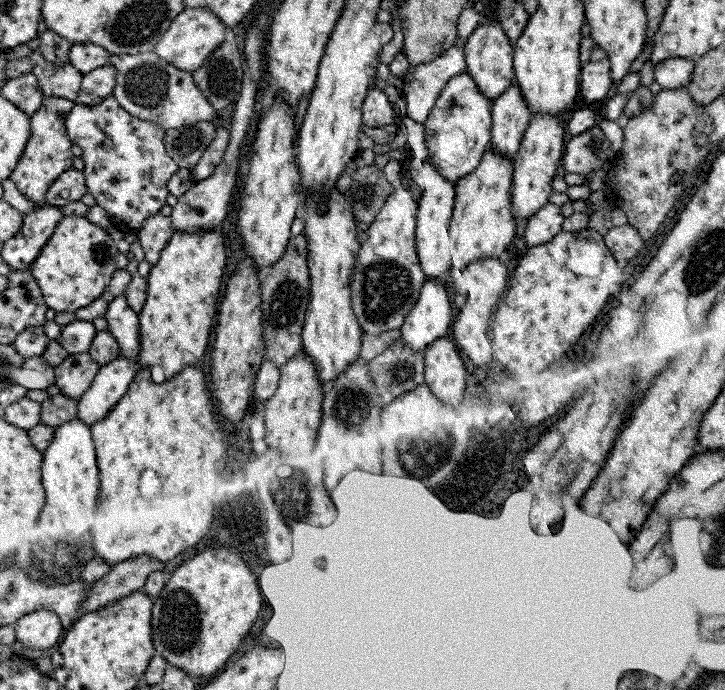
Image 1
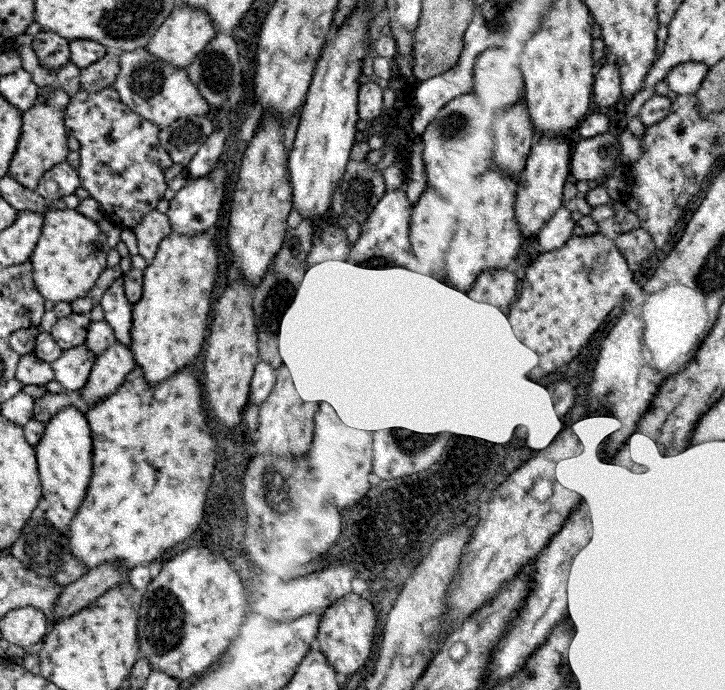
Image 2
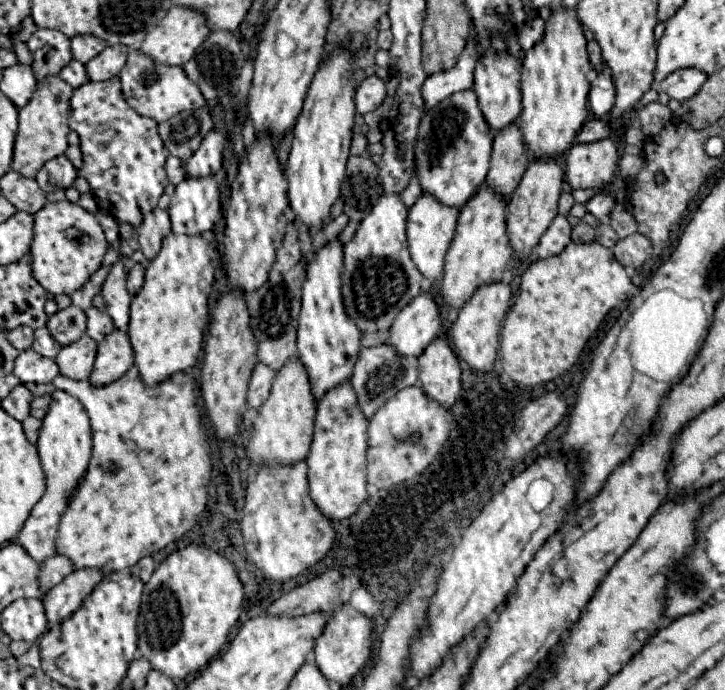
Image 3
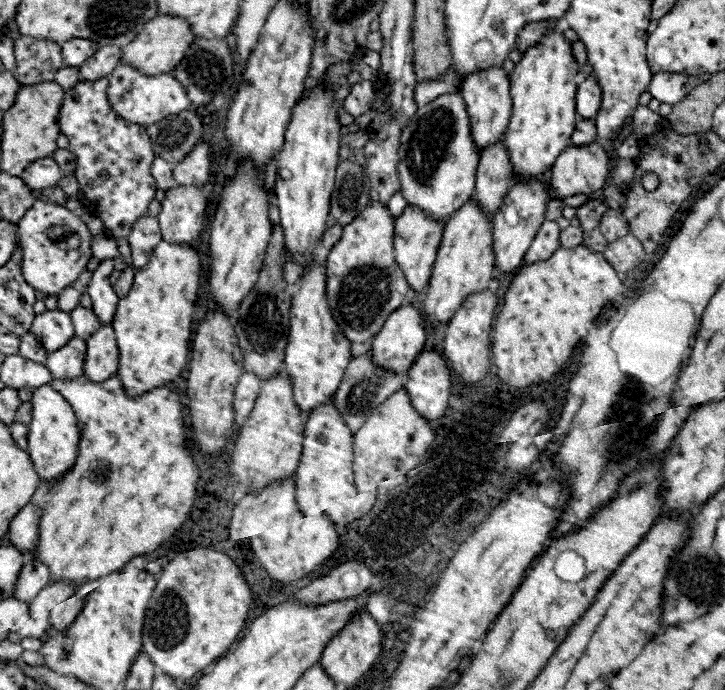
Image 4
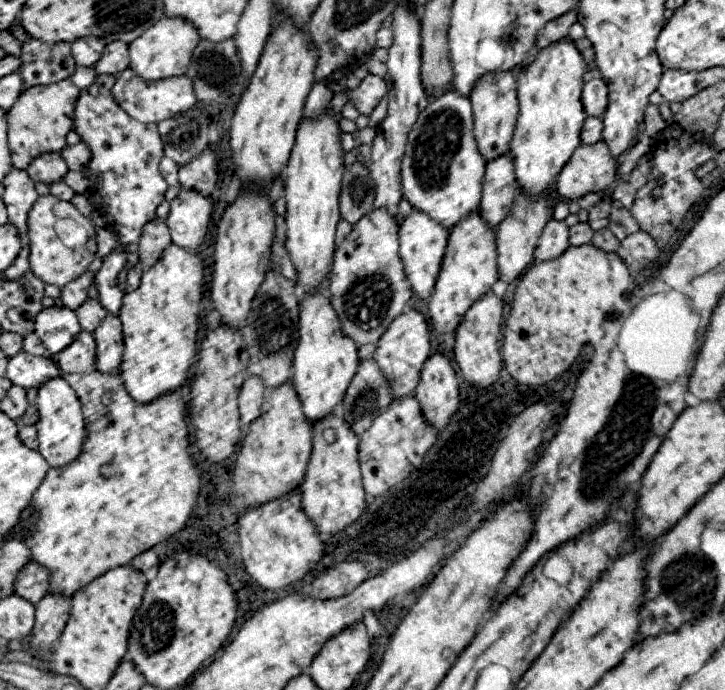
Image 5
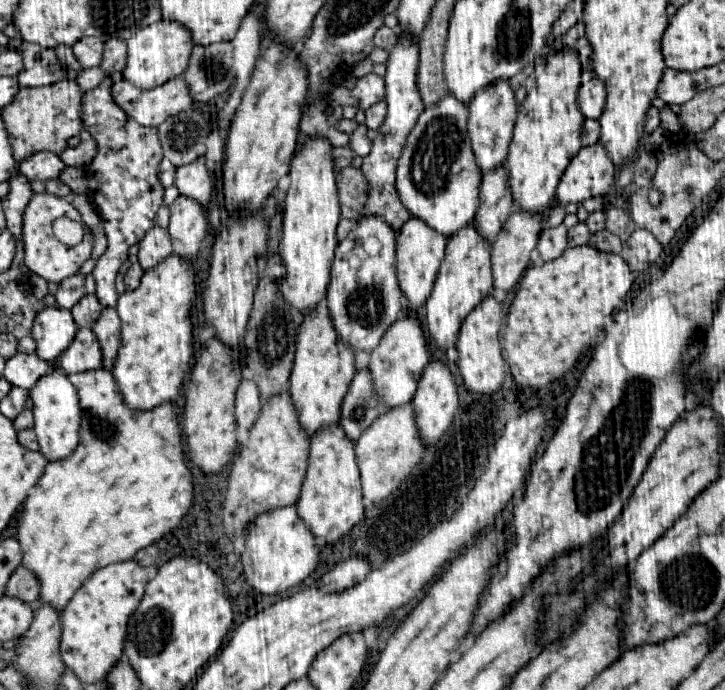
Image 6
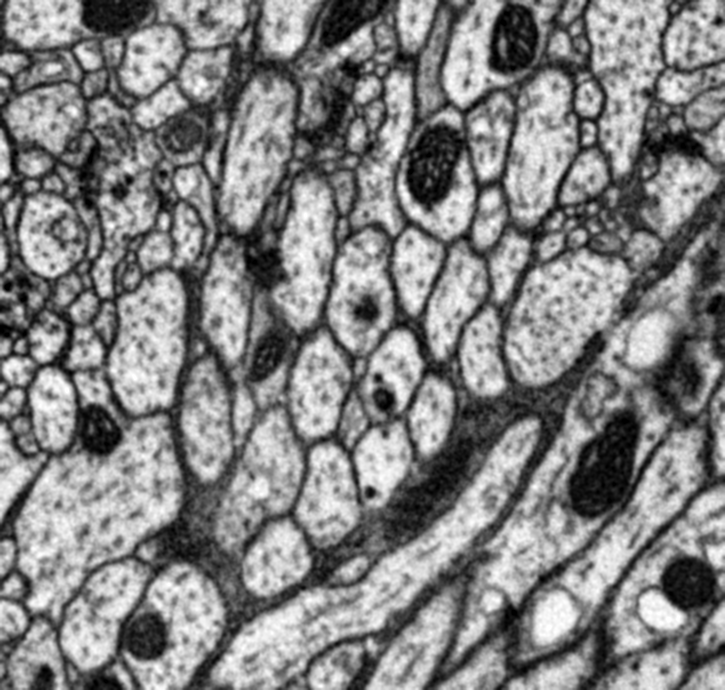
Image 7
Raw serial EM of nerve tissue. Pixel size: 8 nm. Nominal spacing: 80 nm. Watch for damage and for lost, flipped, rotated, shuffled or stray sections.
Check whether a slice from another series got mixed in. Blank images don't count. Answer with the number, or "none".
none

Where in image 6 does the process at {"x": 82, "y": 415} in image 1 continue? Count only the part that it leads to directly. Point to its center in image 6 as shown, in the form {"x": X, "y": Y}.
{"x": 107, "y": 330}

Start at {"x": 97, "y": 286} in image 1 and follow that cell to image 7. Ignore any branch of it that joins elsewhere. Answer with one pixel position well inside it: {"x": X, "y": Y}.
{"x": 44, "y": 256}

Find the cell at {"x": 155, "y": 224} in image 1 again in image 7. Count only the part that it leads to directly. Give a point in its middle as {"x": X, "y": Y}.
{"x": 155, "y": 252}

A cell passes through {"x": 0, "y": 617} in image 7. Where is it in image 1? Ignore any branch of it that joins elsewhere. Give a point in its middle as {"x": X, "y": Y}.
{"x": 41, "y": 630}

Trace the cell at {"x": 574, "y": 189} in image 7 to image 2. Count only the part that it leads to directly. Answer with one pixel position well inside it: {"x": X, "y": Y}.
{"x": 592, "y": 158}

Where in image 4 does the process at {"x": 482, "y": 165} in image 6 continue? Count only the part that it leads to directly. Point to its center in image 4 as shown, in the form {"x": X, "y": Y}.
{"x": 486, "y": 94}

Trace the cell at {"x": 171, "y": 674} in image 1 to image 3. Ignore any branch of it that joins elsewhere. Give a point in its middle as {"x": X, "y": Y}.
{"x": 159, "y": 689}

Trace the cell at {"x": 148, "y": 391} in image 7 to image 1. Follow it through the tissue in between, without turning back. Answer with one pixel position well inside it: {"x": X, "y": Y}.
{"x": 175, "y": 325}

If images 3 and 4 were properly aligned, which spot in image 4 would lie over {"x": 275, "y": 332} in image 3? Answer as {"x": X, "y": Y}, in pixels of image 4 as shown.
{"x": 265, "y": 335}

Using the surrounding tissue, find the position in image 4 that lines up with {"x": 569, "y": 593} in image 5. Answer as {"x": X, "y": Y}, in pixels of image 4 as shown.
{"x": 579, "y": 590}

